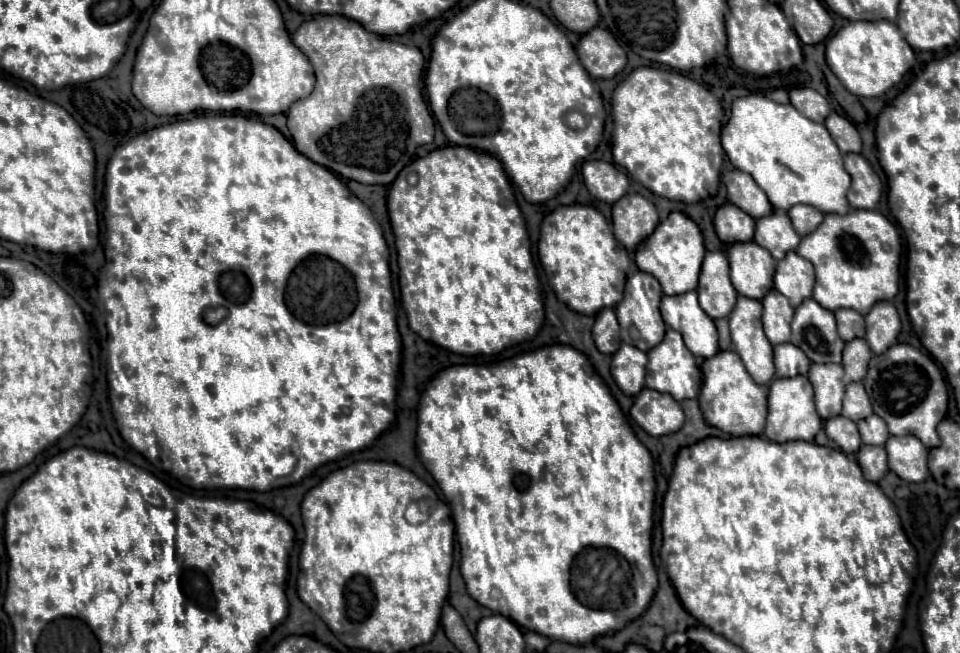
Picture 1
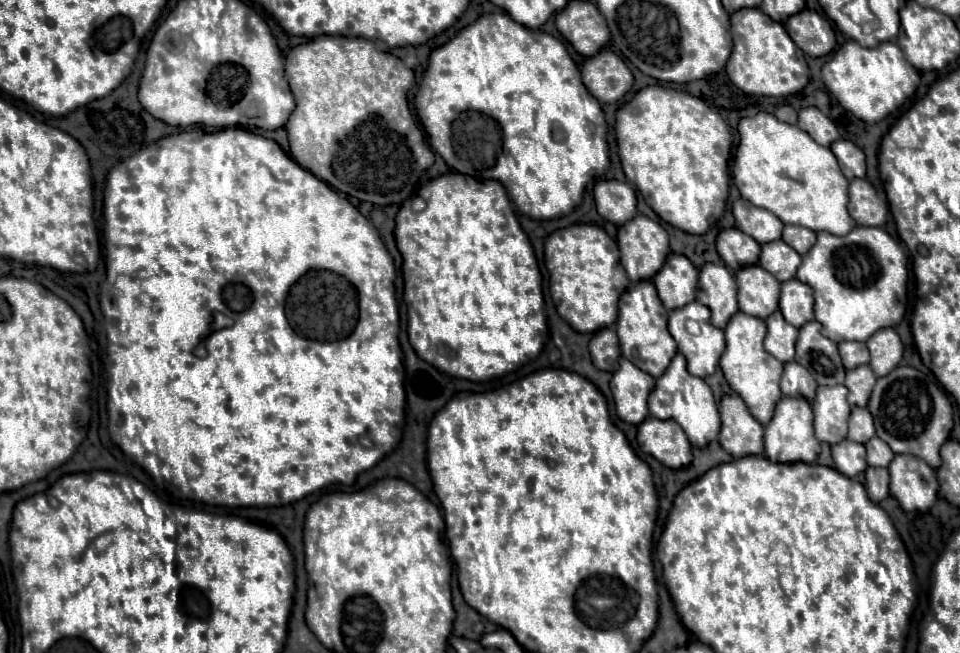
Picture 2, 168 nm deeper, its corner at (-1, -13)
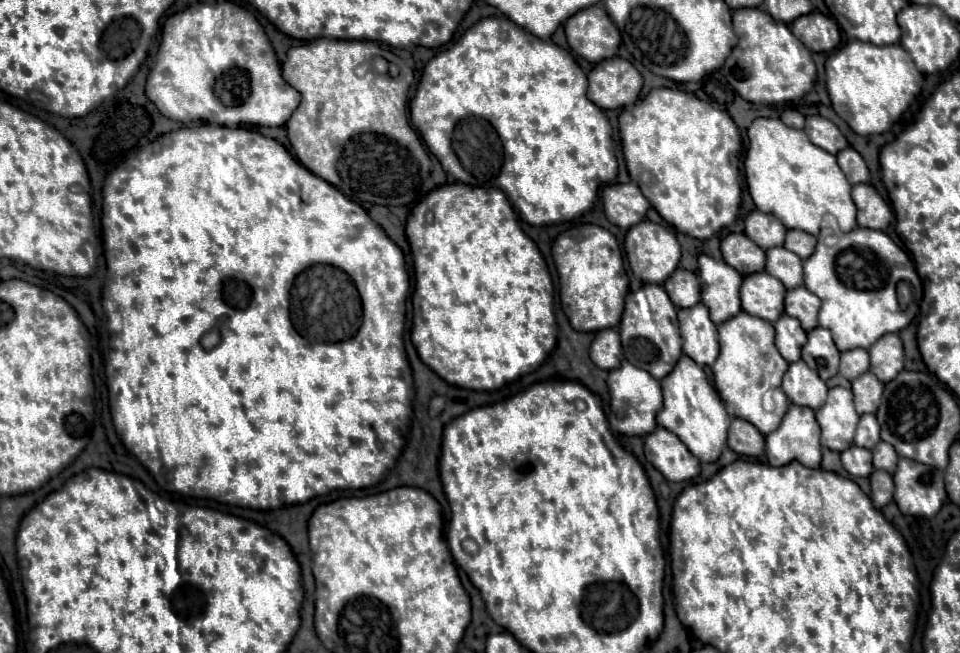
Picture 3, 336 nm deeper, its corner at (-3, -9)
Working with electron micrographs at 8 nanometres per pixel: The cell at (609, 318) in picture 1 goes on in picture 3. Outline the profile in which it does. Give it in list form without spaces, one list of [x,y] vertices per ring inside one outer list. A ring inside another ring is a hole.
[[[603,329],[597,333],[593,345],[591,345],[591,361],[599,369],[613,369],[619,367],[623,355],[621,355],[621,341],[617,335],[617,329]]]

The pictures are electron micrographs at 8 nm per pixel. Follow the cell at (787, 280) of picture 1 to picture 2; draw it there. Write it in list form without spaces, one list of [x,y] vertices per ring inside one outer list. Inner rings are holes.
[[[791,279],[781,285],[779,309],[793,327],[803,327],[813,319],[813,291],[805,283]]]

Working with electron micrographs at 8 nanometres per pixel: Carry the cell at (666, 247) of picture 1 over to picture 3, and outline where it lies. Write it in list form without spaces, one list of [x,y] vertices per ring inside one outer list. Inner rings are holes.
[[[677,267],[663,287],[675,307],[693,307],[693,303],[699,303],[699,279],[693,271]]]

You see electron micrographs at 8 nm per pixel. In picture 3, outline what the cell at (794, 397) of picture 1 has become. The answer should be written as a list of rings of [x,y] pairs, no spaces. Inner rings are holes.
[[[791,403],[785,417],[783,417],[783,421],[781,421],[781,425],[775,431],[771,431],[769,435],[765,435],[767,461],[773,467],[781,467],[781,465],[787,465],[791,461],[799,461],[807,467],[819,467],[819,463],[821,463],[819,433],[821,431],[817,431],[817,421],[813,419],[813,409]]]

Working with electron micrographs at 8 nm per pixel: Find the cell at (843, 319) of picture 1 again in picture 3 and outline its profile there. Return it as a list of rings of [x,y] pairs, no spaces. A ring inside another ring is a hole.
[[[849,349],[841,353],[841,375],[845,379],[855,379],[861,371],[869,369],[869,353],[865,349]]]

